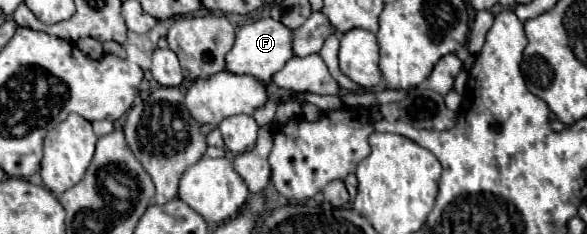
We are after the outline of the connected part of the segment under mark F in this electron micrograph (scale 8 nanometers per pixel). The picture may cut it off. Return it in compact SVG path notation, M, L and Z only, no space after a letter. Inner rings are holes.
M271 17L259 19L253 23L247 23L237 29L235 33L235 43L231 51L225 57L225 69L235 75L249 75L255 77L257 81L269 85L271 77L283 69L283 65L293 57L291 51L291 29L281 25L279 21L273 21Z

